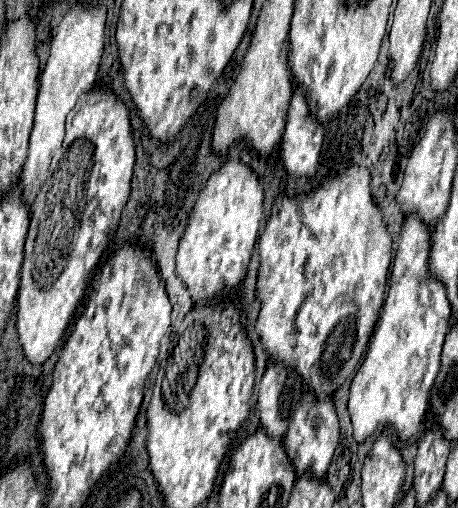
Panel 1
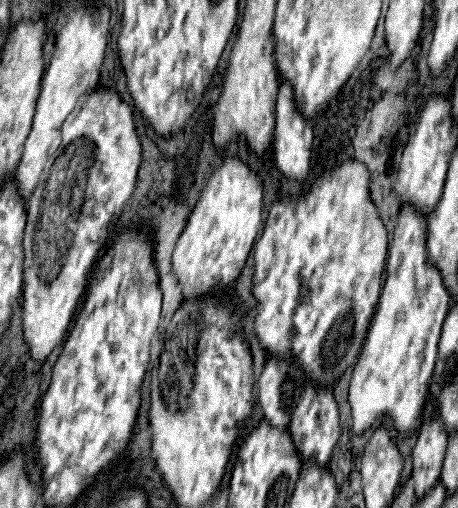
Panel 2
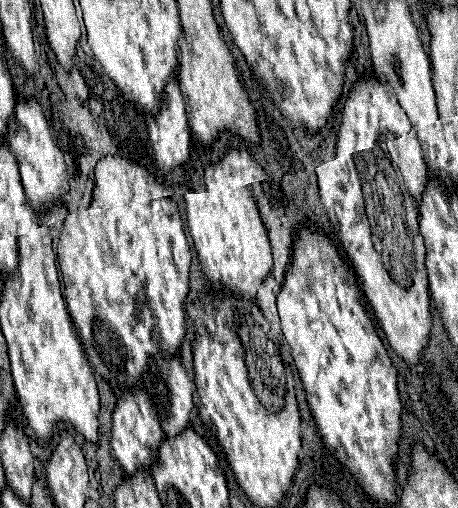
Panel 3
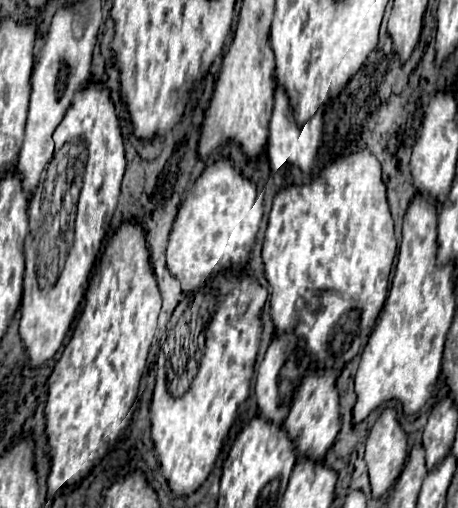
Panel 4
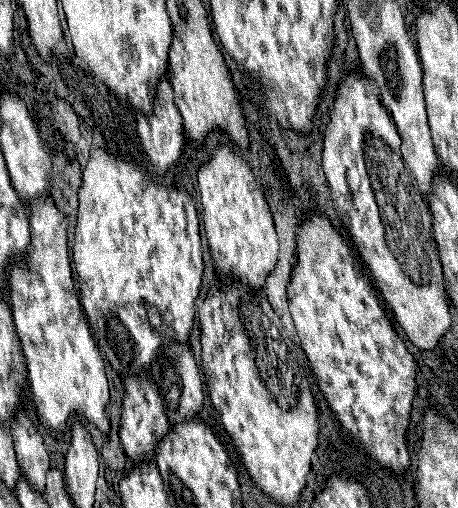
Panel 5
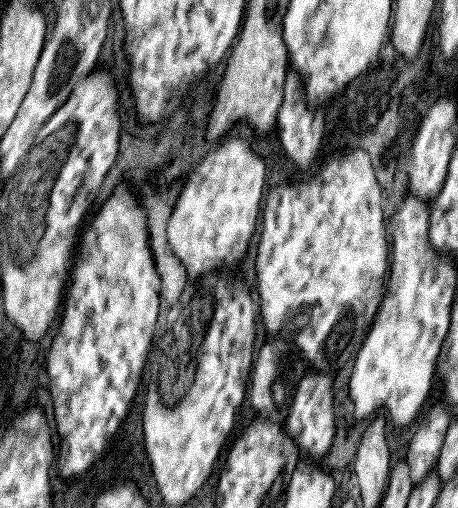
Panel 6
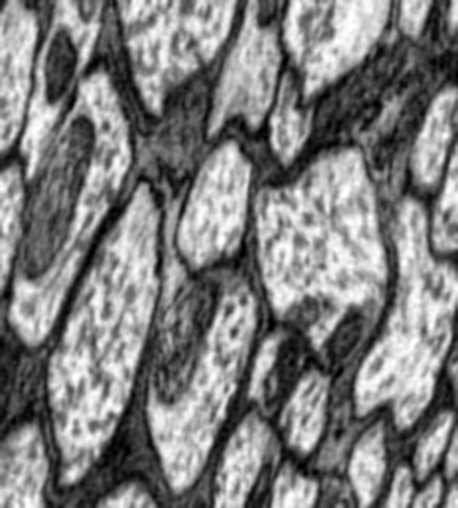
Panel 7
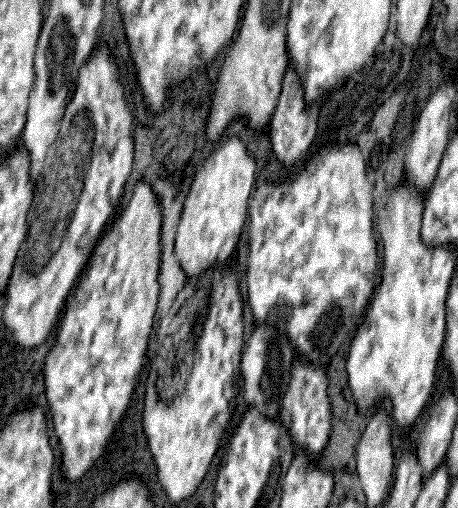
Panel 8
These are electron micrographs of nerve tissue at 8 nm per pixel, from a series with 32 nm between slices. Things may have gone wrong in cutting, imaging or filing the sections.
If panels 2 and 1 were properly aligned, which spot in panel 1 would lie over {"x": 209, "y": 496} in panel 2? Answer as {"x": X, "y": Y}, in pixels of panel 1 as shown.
{"x": 198, "y": 498}

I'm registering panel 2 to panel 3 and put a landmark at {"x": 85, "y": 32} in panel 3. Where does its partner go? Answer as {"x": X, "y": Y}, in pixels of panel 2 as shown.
{"x": 377, "y": 24}

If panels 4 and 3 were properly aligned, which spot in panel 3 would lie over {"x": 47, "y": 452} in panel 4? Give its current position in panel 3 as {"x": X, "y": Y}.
{"x": 395, "y": 450}

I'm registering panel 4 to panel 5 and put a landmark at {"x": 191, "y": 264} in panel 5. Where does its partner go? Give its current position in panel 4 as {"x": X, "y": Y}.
{"x": 274, "y": 254}

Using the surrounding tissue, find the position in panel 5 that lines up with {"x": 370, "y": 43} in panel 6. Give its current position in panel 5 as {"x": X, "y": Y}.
{"x": 83, "y": 37}

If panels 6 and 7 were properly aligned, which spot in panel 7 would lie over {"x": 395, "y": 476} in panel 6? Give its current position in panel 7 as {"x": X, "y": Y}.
{"x": 398, "y": 481}

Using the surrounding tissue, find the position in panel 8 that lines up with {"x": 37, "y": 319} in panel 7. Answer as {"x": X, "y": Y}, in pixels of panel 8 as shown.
{"x": 34, "y": 322}

